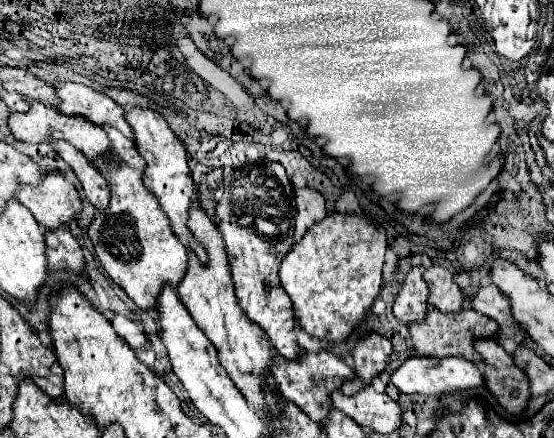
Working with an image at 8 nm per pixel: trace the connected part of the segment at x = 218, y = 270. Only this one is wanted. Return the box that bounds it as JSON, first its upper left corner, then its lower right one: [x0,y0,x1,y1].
[176,199,274,415]

